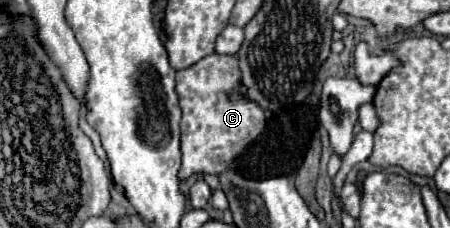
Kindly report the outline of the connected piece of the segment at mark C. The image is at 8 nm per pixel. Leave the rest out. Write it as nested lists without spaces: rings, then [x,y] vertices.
[[[209,54],[191,68],[177,72],[177,96],[183,110],[181,120],[181,168],[179,180],[195,174],[221,174],[233,156],[257,140],[265,128],[263,110],[241,92],[241,72],[235,56]]]

